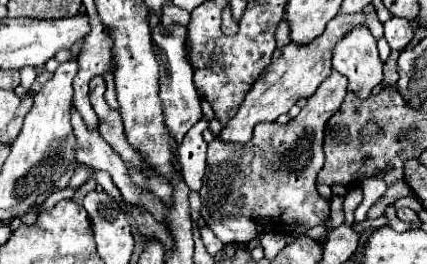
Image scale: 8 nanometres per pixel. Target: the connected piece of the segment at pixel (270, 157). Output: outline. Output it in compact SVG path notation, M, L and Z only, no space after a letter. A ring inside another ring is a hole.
M331 71L315 95L307 99L301 113L287 125L257 125L249 143L221 143L221 139L215 137L207 145L207 169L199 191L203 205L211 209L211 217L269 217L275 223L297 225L295 235L305 233L313 225L321 225L323 219L329 217L329 201L315 189L317 173L325 163L323 133L331 115L341 107L345 93L347 79Z

